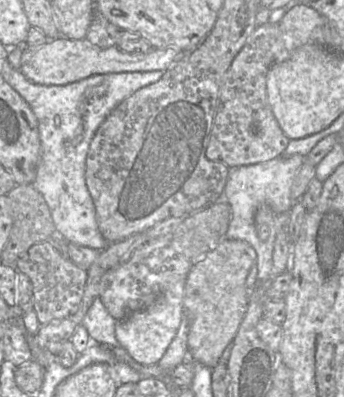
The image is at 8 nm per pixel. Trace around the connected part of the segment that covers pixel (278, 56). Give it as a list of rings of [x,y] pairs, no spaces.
[[[278,23],[256,26],[233,59],[221,85],[206,149],[209,160],[232,168],[269,161],[284,153],[290,139],[281,130],[268,103],[266,78],[272,65],[287,58],[301,43],[292,33],[283,33]]]

